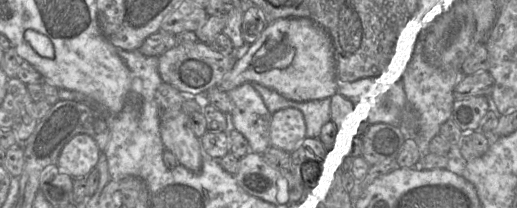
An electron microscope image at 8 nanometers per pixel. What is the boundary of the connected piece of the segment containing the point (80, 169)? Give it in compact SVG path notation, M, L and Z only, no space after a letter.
M78 134L63 147L57 167L72 178L85 178L96 168L99 156L100 150L94 139Z

